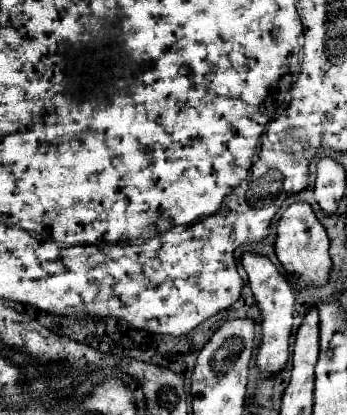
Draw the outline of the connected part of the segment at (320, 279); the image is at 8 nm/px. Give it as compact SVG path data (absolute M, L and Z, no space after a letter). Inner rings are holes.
M307 202L291 204L279 220L275 252L287 274L295 276L295 290L307 286L325 286L329 282L331 258L329 258L329 238L323 224L317 220L315 212Z

